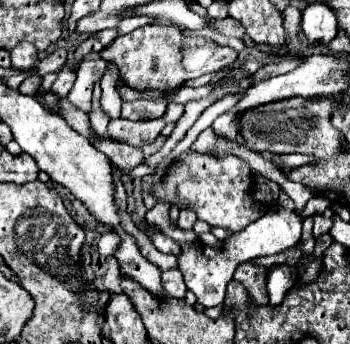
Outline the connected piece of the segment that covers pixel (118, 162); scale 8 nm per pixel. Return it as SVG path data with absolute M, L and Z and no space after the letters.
M100 137L98 140L94 140L93 144L112 160L114 168L118 168L122 172L130 172L144 160L144 154L140 148L134 148L134 146L128 146L119 141L104 140Z

